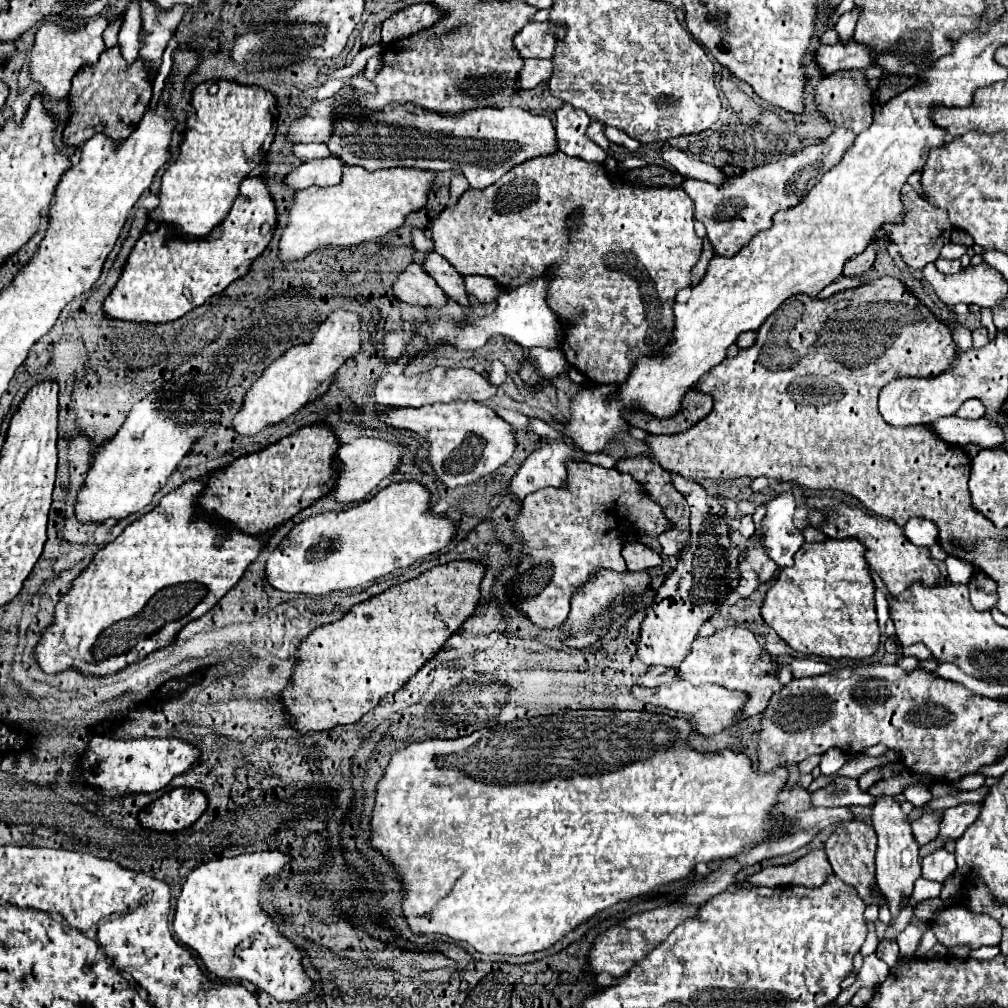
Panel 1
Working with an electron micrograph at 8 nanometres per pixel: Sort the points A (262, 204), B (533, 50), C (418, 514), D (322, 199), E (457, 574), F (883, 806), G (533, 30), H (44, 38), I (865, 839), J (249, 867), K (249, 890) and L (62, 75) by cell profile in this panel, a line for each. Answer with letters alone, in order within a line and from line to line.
A
B G
C
D
E
F
H L
I
J K

